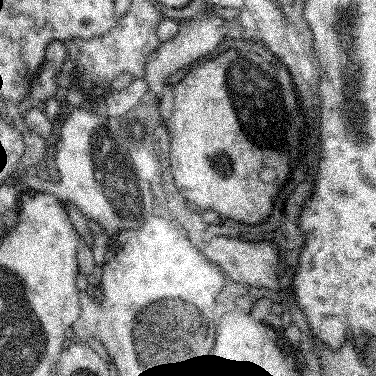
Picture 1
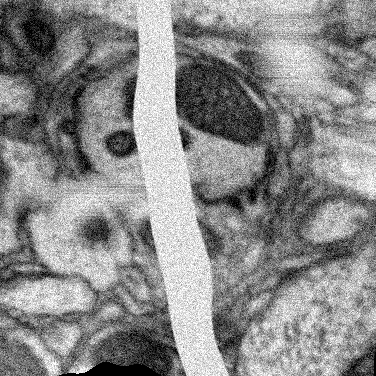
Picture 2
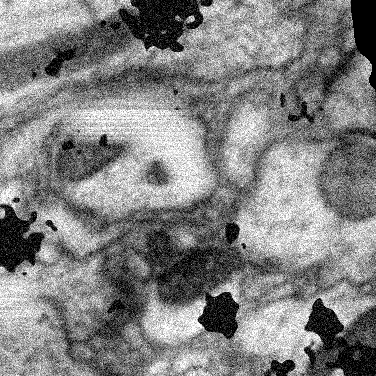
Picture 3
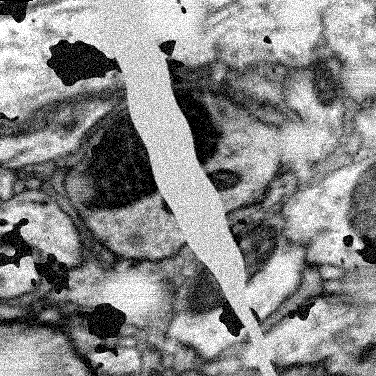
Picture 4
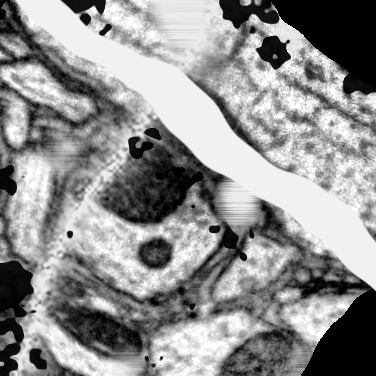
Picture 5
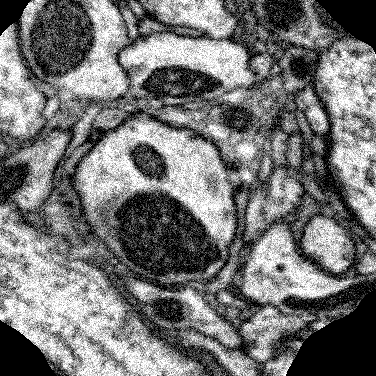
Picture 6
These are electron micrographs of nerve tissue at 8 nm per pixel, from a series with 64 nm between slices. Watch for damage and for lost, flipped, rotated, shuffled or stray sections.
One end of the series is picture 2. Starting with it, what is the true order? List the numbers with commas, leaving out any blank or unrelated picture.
2, 6, 4, 5, 1, 3

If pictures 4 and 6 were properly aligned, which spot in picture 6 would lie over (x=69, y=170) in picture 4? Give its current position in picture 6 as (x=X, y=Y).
(x=209, y=284)

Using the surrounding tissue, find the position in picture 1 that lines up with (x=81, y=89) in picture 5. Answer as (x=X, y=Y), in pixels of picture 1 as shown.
(x=314, y=22)

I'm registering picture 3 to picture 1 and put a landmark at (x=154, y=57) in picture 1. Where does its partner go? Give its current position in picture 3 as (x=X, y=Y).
(x=80, y=249)

